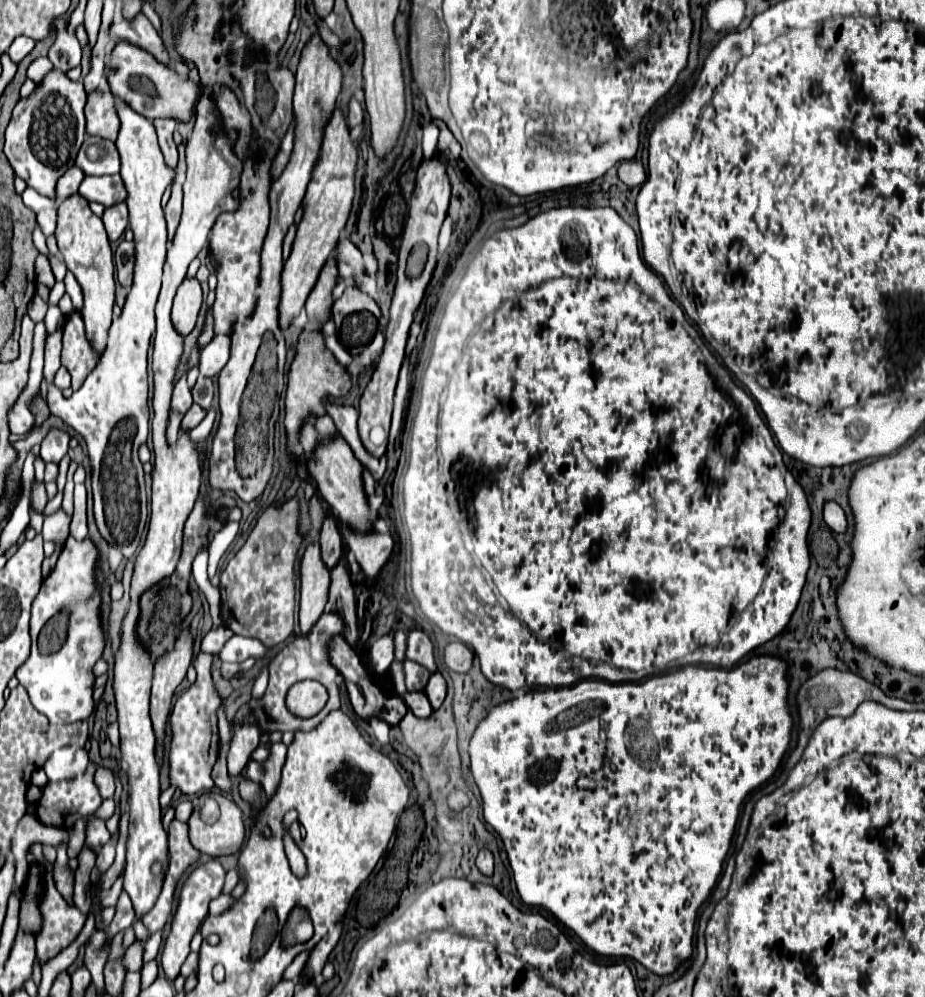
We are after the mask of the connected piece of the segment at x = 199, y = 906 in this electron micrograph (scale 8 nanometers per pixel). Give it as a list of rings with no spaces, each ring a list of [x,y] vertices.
[[[208,861],[208,863],[202,863],[198,865],[186,879],[182,891],[180,891],[180,903],[178,903],[178,909],[176,909],[176,915],[172,919],[172,929],[170,929],[170,935],[166,937],[164,941],[164,949],[162,949],[162,959],[160,959],[160,965],[166,973],[168,979],[176,979],[178,973],[180,973],[180,967],[182,963],[186,961],[188,953],[190,953],[190,941],[194,937],[194,933],[200,929],[202,921],[206,919],[208,915],[208,903],[216,897],[222,895],[222,887],[224,887],[224,879],[226,879],[226,869],[218,863],[218,861]]]

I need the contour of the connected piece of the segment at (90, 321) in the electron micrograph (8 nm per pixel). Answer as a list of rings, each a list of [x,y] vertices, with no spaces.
[[[70,195],[64,199],[58,207],[58,225],[54,233],[58,241],[58,249],[64,257],[64,263],[68,271],[74,273],[76,281],[80,283],[84,291],[84,307],[82,307],[82,317],[86,325],[86,337],[90,337],[90,343],[100,349],[104,349],[106,343],[106,333],[112,323],[112,307],[116,299],[116,281],[114,281],[114,259],[112,259],[112,249],[110,241],[104,229],[104,223],[100,217],[96,217],[88,201],[82,195]]]

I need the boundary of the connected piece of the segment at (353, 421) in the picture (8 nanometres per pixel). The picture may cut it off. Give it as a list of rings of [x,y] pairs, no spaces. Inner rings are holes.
[[[326,401],[326,411],[328,415],[334,419],[340,435],[344,437],[344,441],[352,447],[356,459],[370,469],[372,473],[376,473],[378,469],[378,459],[370,457],[370,453],[366,451],[366,447],[362,445],[362,439],[358,435],[358,411],[354,407],[340,407],[340,405],[332,405],[330,401]]]

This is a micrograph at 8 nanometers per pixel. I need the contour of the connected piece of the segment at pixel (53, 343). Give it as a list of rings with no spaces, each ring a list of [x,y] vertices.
[[[60,329],[54,331],[52,335],[48,335],[46,339],[46,365],[44,365],[44,381],[46,385],[54,383],[56,371],[60,369]]]

